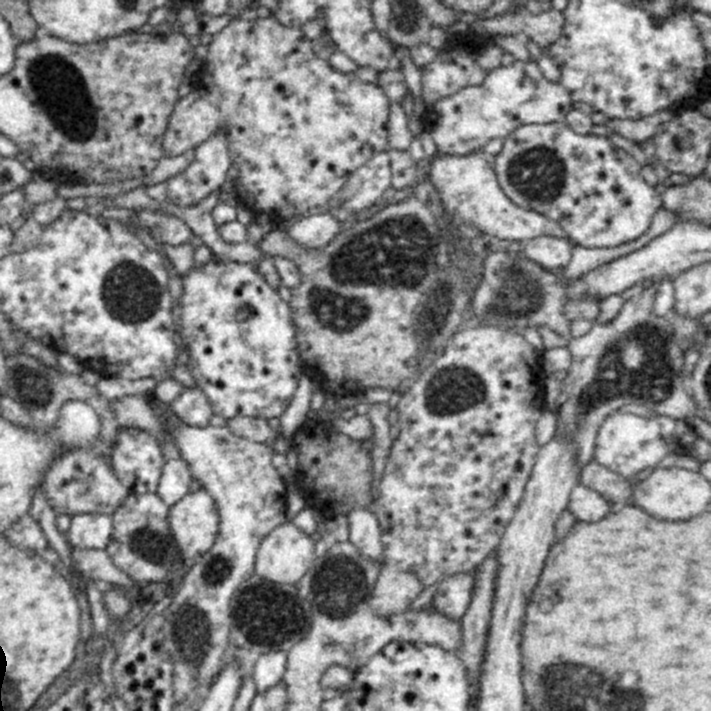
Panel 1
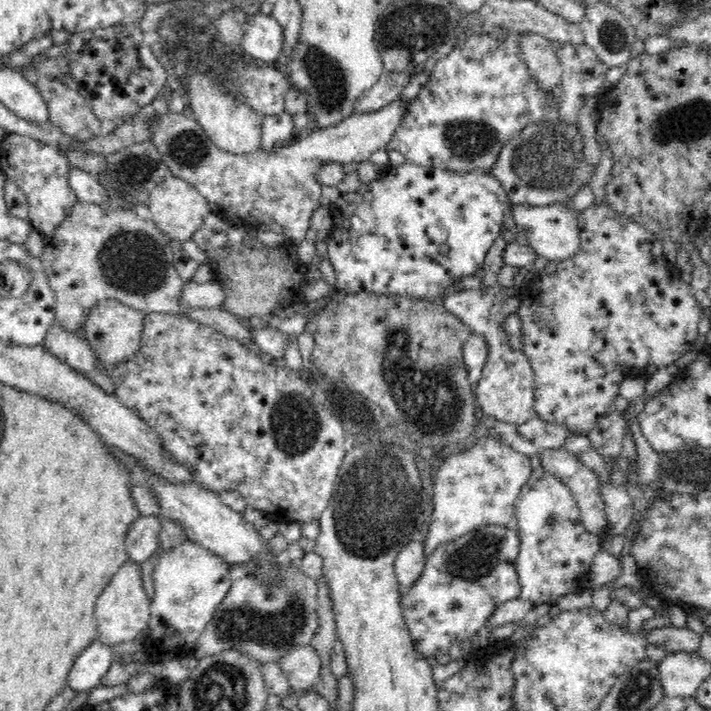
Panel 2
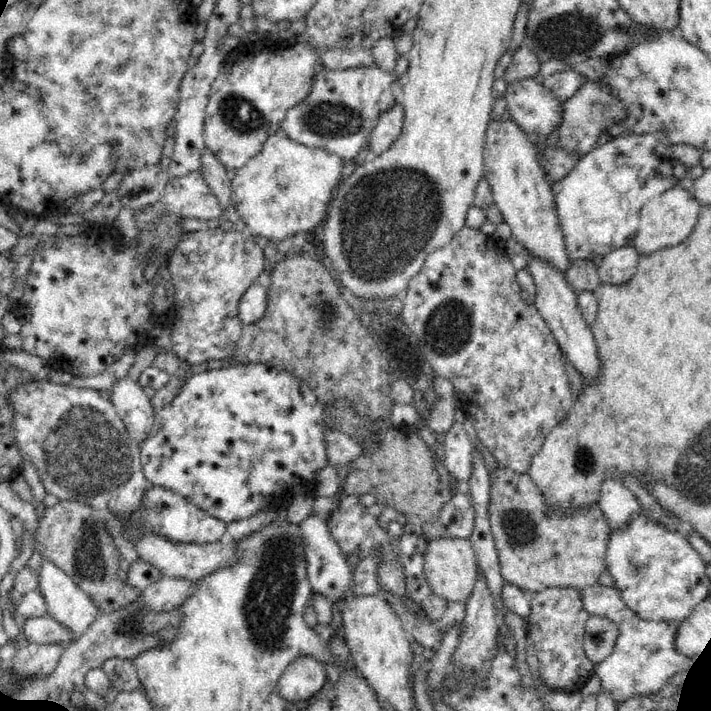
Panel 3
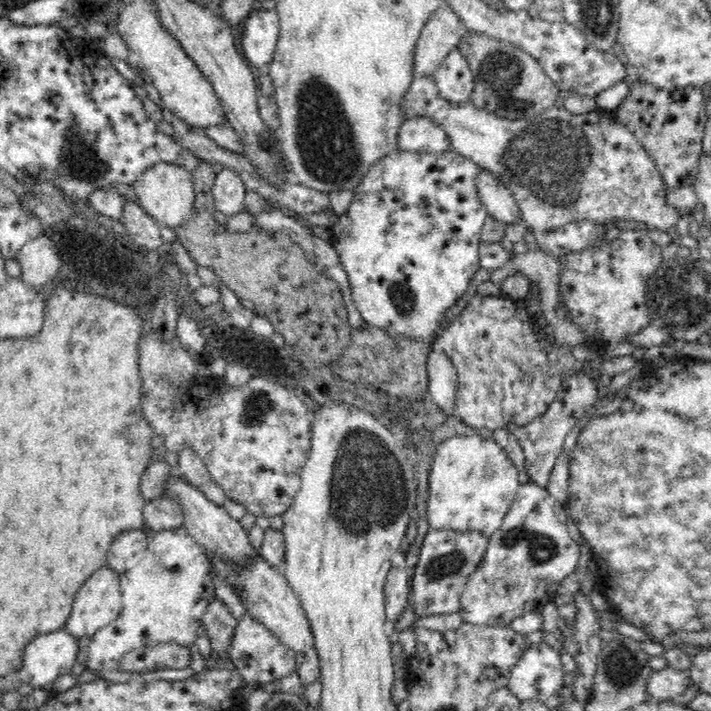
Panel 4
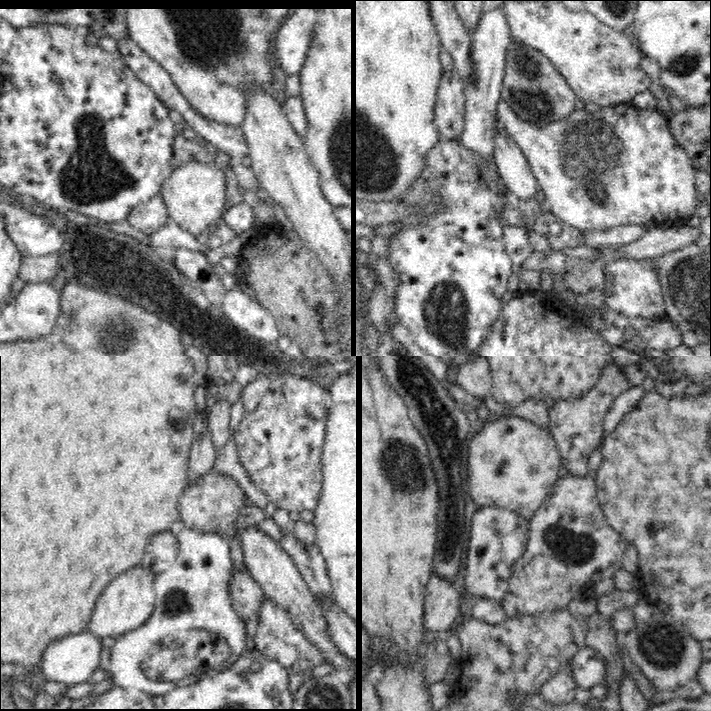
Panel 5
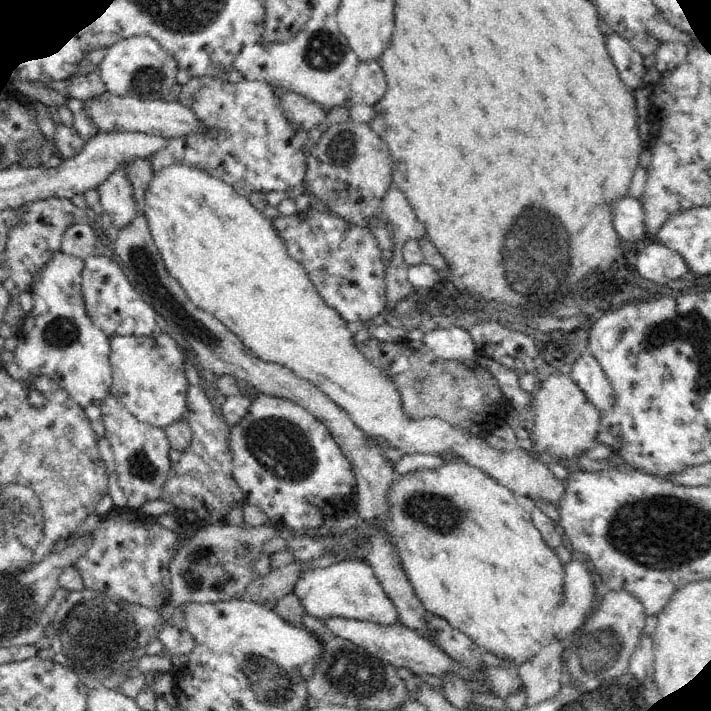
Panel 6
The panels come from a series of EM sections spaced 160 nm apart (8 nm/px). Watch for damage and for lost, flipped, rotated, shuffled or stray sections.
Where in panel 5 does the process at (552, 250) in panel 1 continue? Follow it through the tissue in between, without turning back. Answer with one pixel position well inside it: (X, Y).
(442, 600)

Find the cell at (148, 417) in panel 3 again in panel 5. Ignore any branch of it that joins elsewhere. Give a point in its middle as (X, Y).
(511, 161)

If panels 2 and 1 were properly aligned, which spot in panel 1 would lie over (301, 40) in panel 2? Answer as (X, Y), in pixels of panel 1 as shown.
(78, 483)

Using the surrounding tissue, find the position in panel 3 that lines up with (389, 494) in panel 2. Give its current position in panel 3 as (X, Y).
(383, 219)

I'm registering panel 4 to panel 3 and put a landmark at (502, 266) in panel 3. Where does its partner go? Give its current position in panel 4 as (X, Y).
(233, 494)

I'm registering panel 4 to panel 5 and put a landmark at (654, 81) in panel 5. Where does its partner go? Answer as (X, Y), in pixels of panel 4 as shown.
(634, 85)

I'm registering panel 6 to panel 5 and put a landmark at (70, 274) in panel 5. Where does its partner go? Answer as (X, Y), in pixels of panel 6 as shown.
(609, 256)

